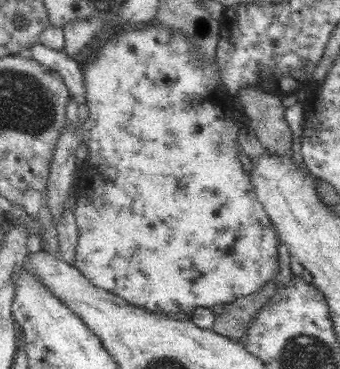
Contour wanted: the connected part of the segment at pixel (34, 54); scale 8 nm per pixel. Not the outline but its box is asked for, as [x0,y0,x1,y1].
[27,43,85,105]

